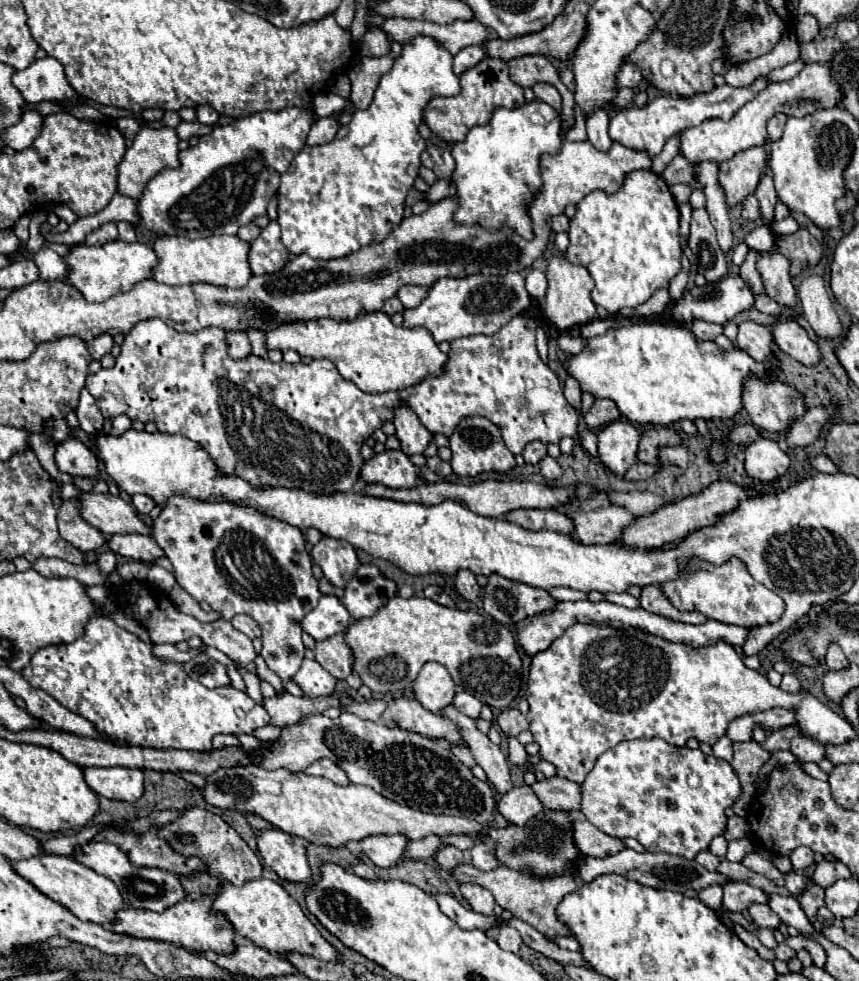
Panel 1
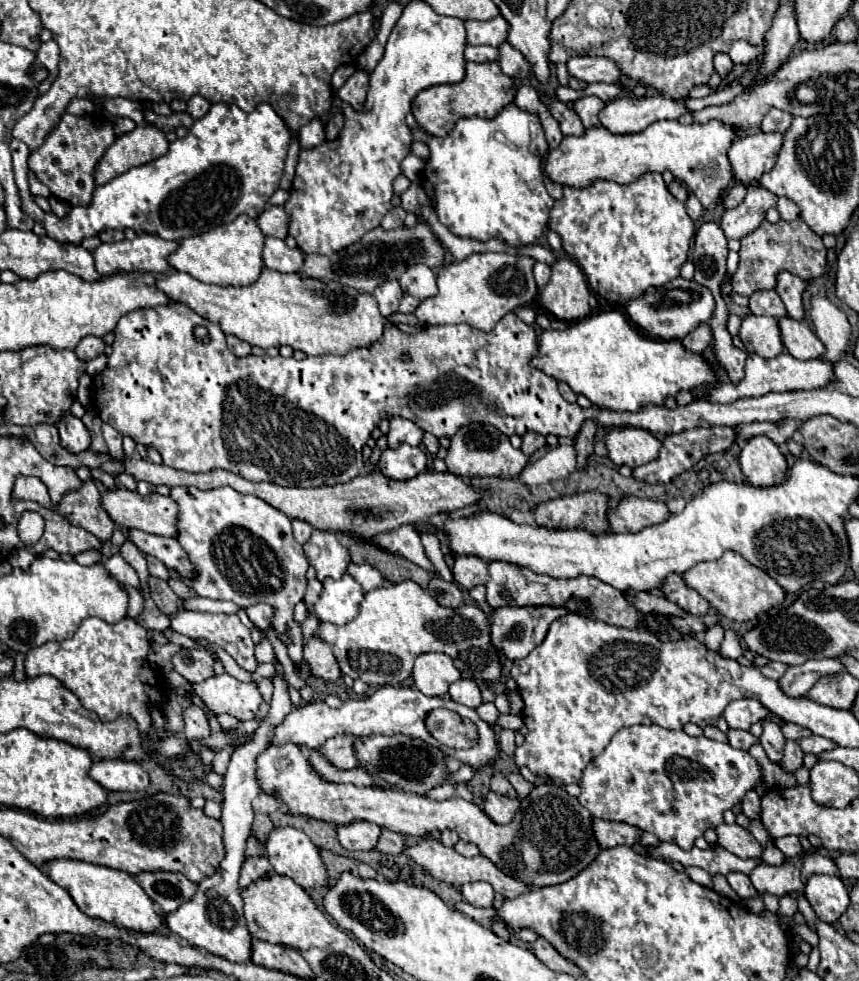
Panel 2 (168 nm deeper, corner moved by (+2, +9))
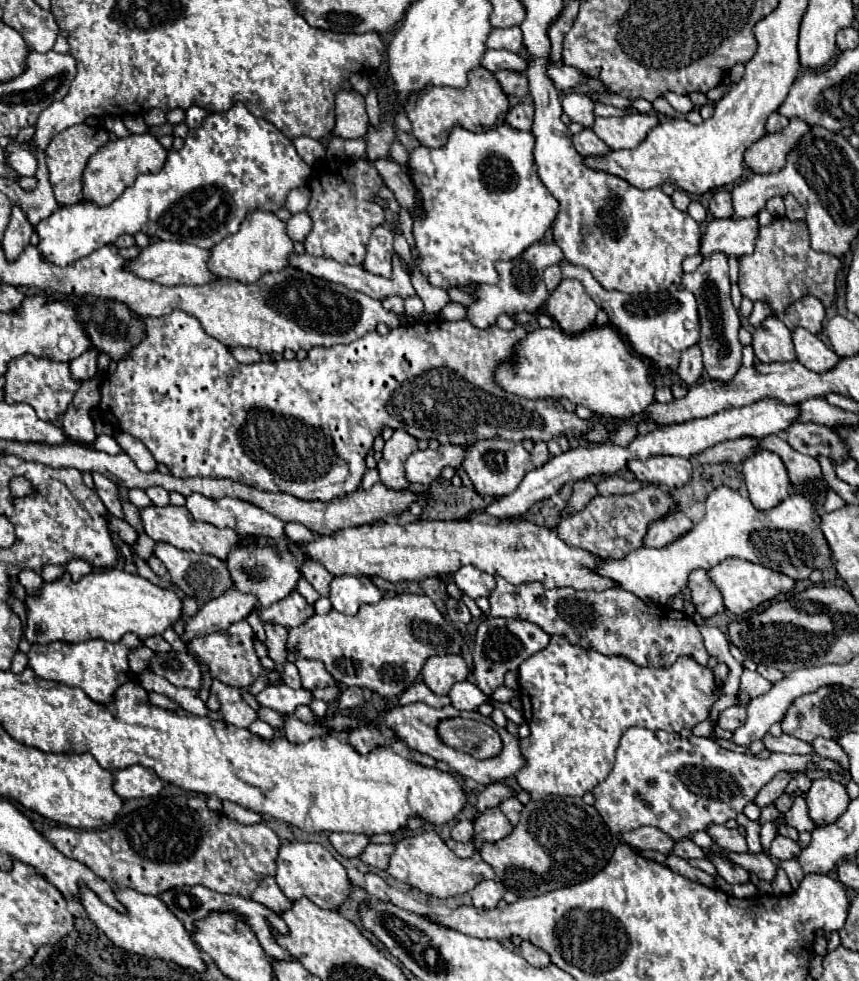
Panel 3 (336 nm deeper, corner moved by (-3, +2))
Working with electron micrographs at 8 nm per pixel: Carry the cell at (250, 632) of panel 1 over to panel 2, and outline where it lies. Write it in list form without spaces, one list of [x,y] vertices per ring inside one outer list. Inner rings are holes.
[[[255,604],[255,606],[249,606],[245,612],[251,618],[251,622],[257,624],[261,630],[267,630],[273,620],[273,606],[269,604]]]

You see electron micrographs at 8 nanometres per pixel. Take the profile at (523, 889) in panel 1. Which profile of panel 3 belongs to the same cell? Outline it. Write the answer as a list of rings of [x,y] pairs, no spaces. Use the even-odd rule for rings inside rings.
[[[422,831],[422,833],[400,839],[396,843],[394,855],[390,857],[388,873],[398,881],[406,881],[418,887],[422,893],[428,893],[440,899],[468,893],[474,889],[474,885],[478,885],[484,879],[498,881],[494,869],[488,863],[484,863],[480,857],[472,857],[472,859],[456,857],[436,831]]]

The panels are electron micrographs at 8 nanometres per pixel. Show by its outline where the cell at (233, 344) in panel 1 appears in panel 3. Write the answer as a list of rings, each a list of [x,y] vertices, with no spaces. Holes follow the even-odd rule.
[[[234,347],[232,355],[240,363],[258,363],[260,361],[260,353],[250,349],[250,347]]]

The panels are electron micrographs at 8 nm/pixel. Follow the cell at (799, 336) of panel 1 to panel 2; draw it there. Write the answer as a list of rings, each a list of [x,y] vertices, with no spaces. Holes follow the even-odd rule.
[[[781,318],[779,328],[781,328],[783,344],[793,358],[813,360],[813,358],[821,358],[825,354],[825,346],[821,344],[821,340],[817,340],[815,332],[805,322]]]

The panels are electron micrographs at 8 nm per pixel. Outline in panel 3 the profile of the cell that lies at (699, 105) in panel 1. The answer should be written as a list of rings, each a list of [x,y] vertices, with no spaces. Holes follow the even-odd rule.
[[[630,111],[624,117],[596,117],[592,131],[610,149],[630,149],[642,143],[658,123],[660,121],[654,113]]]

